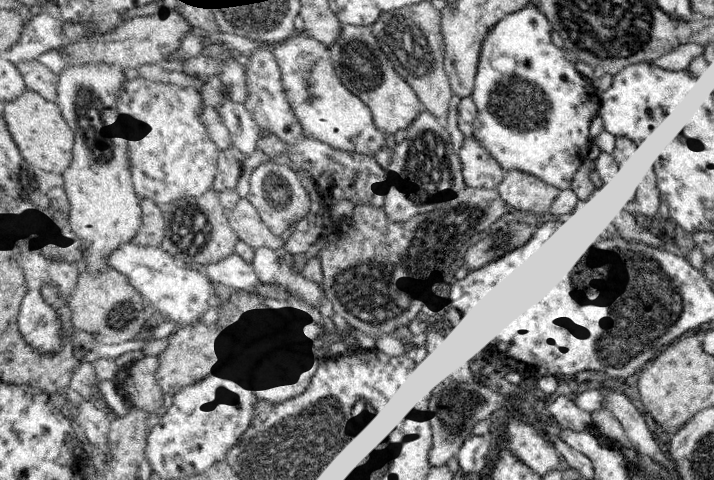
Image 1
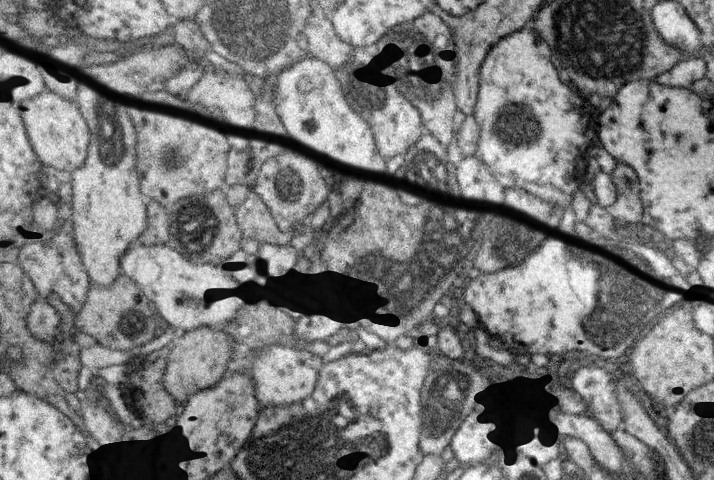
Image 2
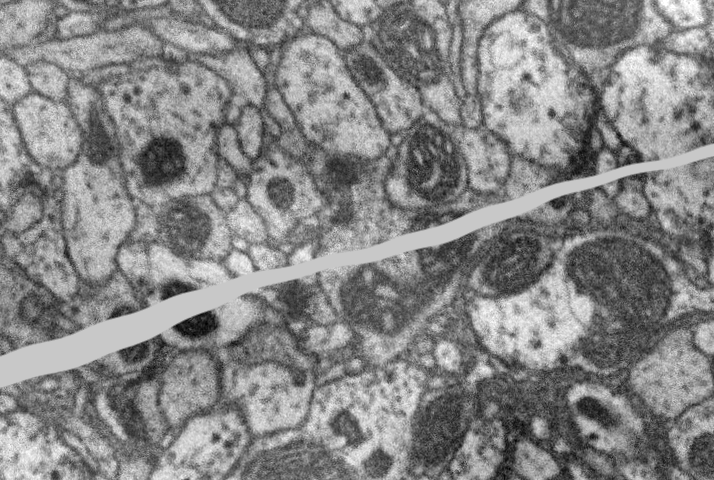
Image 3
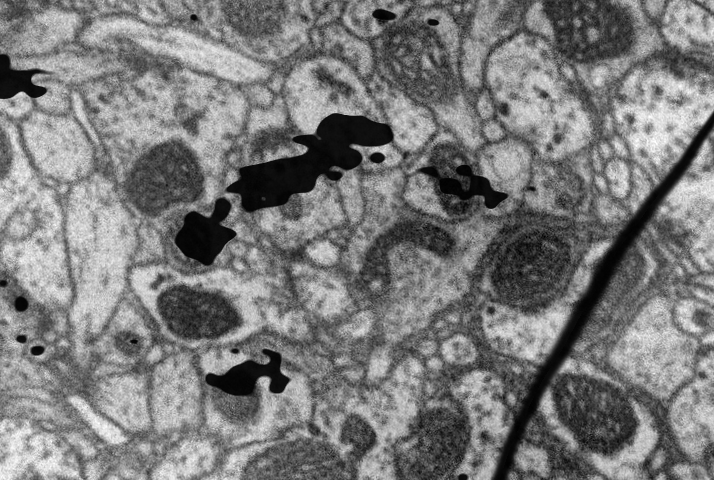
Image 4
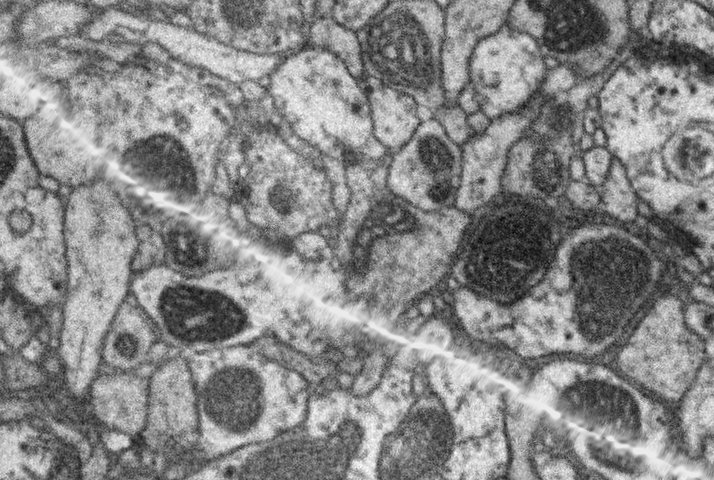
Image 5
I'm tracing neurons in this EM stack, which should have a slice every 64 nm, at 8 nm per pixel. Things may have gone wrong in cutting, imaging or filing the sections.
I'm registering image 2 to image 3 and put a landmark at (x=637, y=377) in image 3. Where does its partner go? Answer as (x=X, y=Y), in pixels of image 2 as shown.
(x=638, y=358)

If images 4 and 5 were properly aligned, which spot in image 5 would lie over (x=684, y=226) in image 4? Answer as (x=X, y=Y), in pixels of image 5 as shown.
(x=695, y=232)

